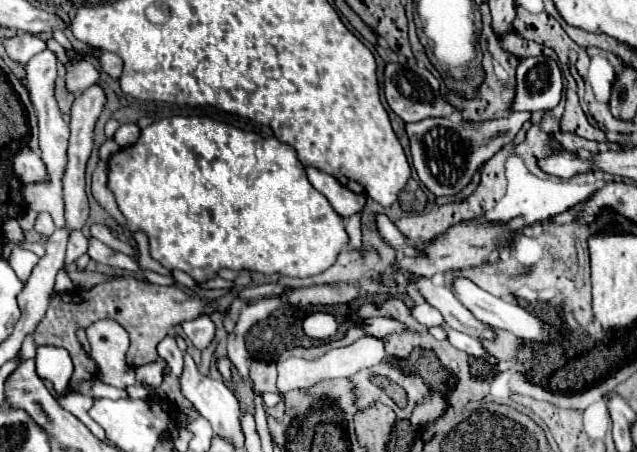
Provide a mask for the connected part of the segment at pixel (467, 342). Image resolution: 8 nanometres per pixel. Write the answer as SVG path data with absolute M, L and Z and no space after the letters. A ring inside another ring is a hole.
M442 326L442 330L446 332L446 340L448 340L454 348L458 348L458 350L470 354L470 356L476 356L476 358L486 358L494 368L498 368L498 360L496 360L492 354L486 352L486 348L480 344L478 338L472 338L472 336L468 336L468 334L462 334L462 332L452 330L452 328L448 328L448 326Z

